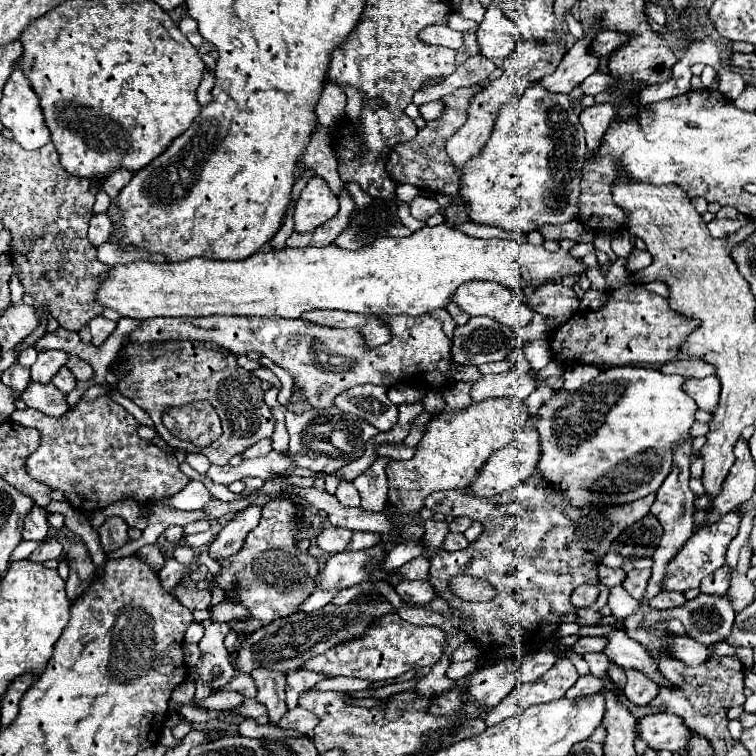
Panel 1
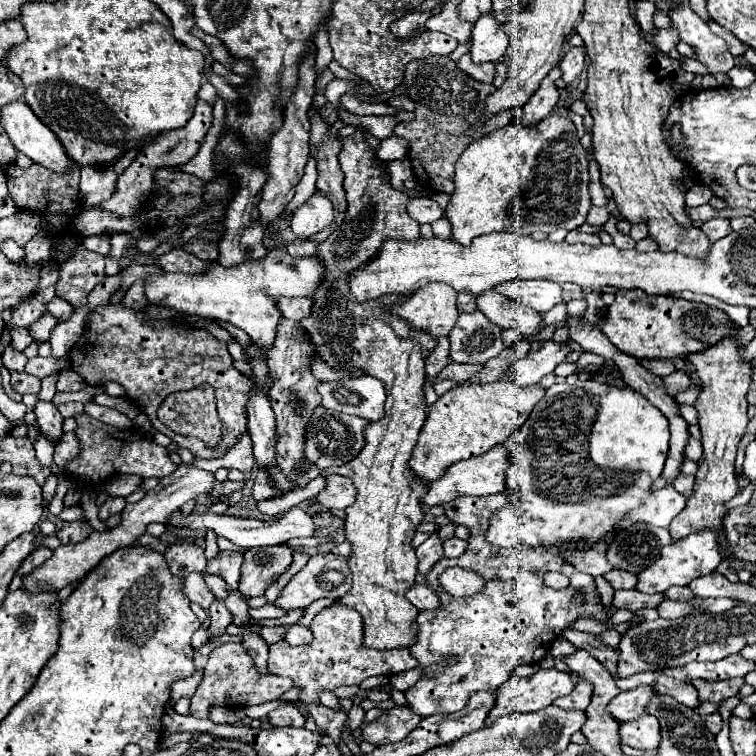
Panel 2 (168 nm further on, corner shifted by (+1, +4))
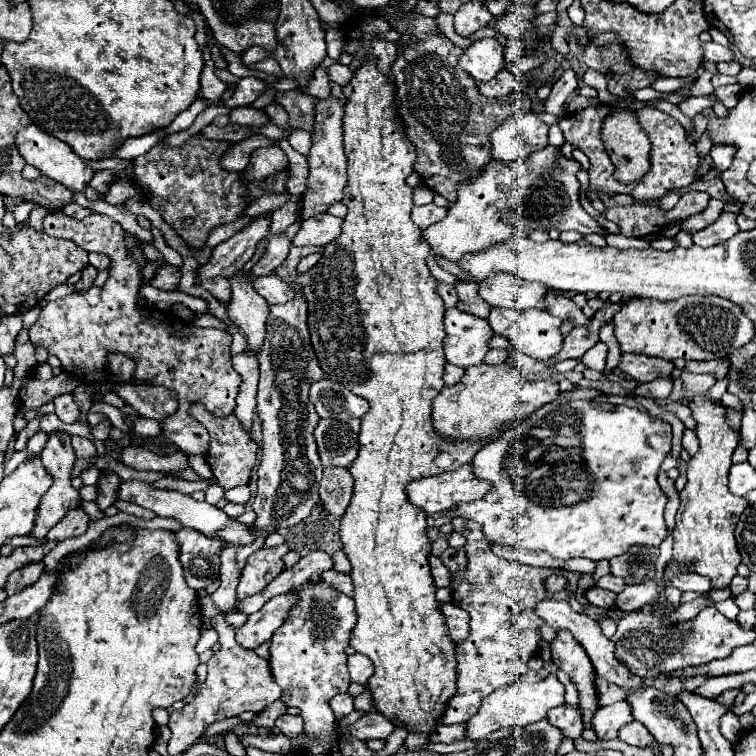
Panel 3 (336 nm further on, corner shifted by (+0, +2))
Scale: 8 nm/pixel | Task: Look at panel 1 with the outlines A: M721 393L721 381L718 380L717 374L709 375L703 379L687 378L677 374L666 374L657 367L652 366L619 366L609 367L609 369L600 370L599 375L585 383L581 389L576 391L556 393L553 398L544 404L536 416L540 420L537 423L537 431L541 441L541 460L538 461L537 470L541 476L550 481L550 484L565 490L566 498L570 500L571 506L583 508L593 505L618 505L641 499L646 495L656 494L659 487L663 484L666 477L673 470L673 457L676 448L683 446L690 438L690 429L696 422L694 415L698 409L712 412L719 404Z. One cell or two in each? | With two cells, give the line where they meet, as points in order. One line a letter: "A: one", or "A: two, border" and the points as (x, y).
A: two, border (688, 378), (683, 388), (698, 408)

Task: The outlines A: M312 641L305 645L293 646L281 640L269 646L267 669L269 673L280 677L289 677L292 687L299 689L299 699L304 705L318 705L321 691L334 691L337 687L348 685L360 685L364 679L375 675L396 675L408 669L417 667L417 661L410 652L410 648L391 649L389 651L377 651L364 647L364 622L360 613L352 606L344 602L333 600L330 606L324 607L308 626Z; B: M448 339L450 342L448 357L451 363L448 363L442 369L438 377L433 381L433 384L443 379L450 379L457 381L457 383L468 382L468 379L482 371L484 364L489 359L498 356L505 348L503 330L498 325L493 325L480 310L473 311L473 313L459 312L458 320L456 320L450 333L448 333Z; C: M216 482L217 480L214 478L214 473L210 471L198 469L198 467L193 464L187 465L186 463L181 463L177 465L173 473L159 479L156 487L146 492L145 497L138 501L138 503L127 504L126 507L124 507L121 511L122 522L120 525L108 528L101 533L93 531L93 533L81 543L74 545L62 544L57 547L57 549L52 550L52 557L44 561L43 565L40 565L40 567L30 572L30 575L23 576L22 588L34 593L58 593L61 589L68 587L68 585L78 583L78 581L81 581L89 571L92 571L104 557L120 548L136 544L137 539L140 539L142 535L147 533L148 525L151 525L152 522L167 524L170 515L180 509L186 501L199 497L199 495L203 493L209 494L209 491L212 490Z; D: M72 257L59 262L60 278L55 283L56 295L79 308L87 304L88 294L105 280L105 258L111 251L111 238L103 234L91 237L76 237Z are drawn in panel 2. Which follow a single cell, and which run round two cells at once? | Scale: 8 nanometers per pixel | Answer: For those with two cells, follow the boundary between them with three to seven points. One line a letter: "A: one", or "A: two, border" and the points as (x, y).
A: one
B: two, border (451, 362), (476, 362), (483, 364)
C: one
D: two, border (82, 239), (84, 247), (98, 252), (104, 258)

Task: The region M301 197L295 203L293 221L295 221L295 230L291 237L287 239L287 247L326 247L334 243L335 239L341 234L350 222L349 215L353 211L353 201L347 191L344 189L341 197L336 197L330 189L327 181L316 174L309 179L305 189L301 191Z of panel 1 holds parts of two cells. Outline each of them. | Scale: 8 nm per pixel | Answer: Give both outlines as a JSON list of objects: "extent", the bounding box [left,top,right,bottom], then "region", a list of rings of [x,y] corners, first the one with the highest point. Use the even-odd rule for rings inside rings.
[{"extent":[293,174,339,231],"region":[[[316,174],[309,179],[300,195],[293,213],[294,231],[313,231],[339,212],[338,197],[332,193],[327,181]]]},{"extent":[287,189,353,247],"region":[[[344,189],[341,197],[338,198],[340,203],[339,212],[335,217],[332,217],[330,221],[319,225],[319,227],[313,229],[313,231],[306,231],[300,233],[300,231],[293,231],[291,237],[287,239],[287,247],[326,247],[330,243],[334,243],[335,239],[341,234],[350,222],[349,215],[353,211],[353,201],[347,191]]]}]

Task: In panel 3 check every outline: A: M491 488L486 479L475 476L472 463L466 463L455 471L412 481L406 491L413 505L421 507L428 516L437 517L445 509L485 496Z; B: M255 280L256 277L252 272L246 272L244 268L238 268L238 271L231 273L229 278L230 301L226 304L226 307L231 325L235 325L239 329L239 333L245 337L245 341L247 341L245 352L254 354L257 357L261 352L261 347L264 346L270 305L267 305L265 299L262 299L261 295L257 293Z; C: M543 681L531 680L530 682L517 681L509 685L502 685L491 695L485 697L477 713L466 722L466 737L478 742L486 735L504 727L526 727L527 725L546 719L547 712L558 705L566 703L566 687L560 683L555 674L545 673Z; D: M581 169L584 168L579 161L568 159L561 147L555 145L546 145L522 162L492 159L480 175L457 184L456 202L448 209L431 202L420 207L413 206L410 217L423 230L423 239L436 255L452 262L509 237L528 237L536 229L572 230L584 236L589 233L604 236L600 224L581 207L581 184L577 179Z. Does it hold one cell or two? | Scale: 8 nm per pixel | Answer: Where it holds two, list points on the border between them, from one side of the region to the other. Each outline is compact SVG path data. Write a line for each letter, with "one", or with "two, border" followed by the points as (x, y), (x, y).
A: one
B: one
C: one
D: two, border (447, 209), (446, 214), (442, 218), (423, 230)

